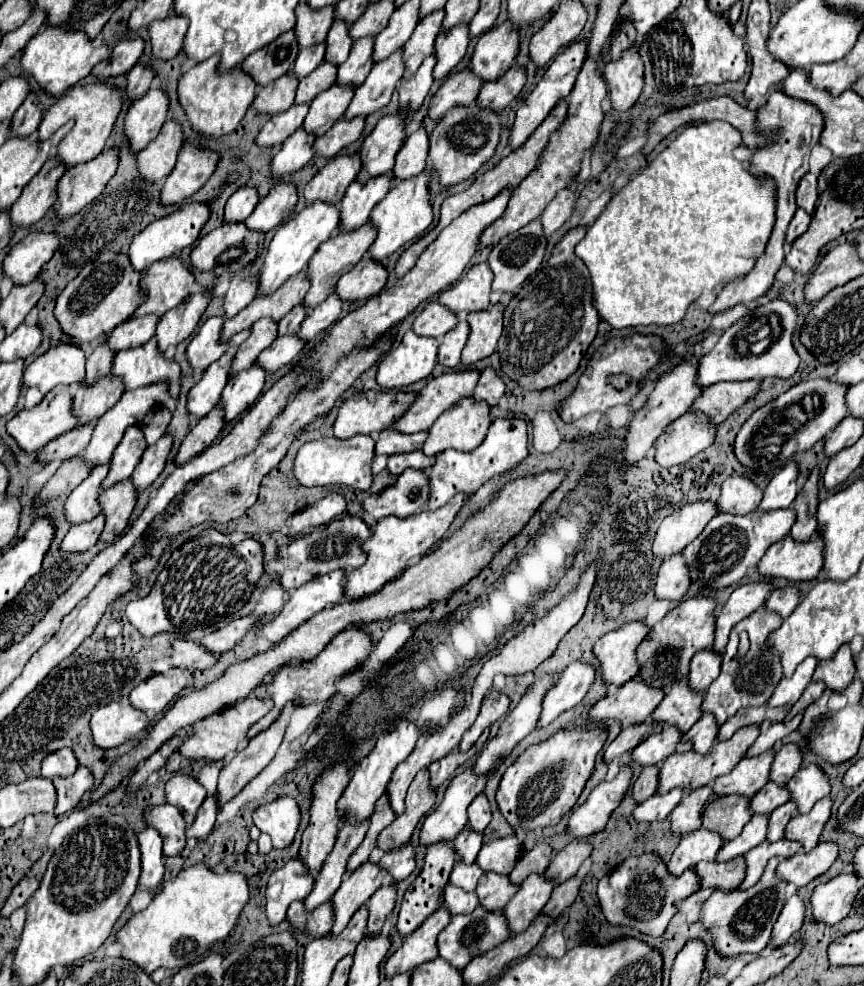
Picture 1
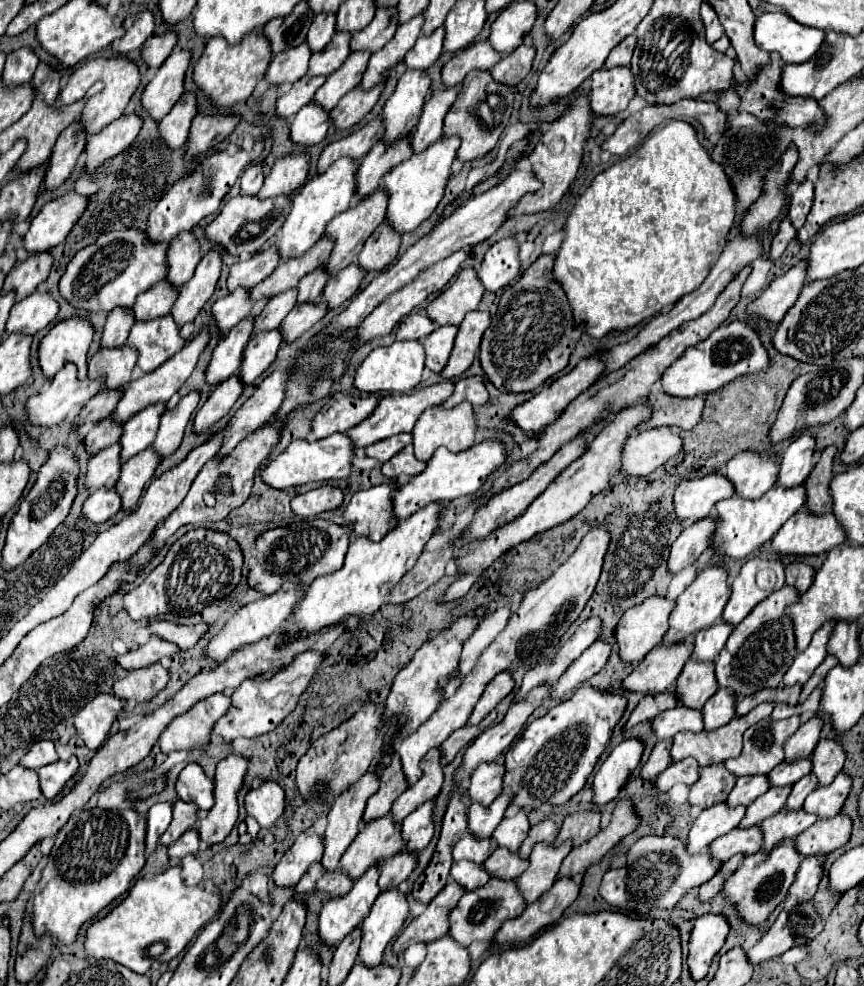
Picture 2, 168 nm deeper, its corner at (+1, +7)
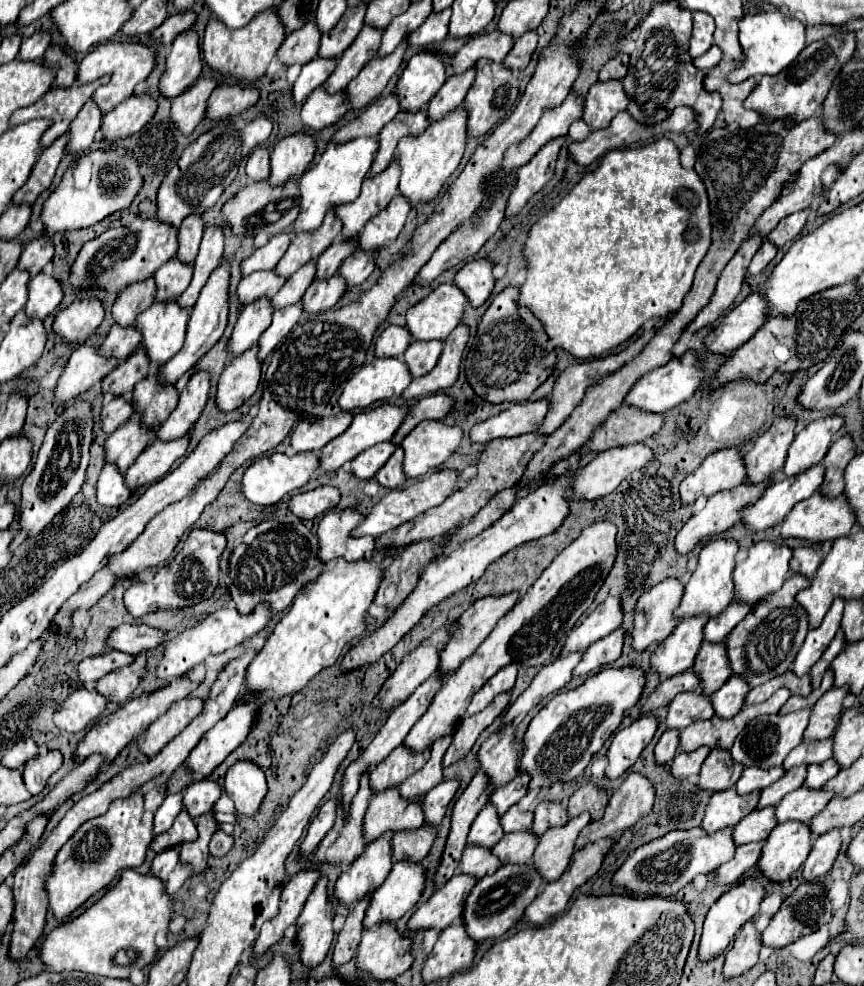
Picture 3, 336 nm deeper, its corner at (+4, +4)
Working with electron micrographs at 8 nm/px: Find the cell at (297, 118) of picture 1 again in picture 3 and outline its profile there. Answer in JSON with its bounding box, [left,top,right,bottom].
[292,58,336,102]

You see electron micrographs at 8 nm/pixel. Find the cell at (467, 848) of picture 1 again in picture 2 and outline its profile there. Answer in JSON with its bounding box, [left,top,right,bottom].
[469,789,513,837]

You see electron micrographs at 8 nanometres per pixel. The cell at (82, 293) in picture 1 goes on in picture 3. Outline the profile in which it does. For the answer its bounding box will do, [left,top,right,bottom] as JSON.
[70,220,178,292]

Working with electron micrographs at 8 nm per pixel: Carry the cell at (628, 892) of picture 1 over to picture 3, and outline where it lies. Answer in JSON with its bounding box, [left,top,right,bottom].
[612,828,734,898]

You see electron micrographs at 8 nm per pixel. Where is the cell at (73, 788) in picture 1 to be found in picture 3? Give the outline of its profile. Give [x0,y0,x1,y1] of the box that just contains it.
[24,750,62,794]

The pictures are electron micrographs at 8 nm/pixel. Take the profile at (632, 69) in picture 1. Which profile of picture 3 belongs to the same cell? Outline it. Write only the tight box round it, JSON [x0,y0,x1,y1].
[582,80,628,130]

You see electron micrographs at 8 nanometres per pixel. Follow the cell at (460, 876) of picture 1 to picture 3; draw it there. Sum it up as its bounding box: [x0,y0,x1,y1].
[466,804,504,850]

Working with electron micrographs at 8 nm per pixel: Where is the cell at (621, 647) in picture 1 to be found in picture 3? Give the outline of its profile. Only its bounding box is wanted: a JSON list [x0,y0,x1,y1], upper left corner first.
[632,580,684,650]

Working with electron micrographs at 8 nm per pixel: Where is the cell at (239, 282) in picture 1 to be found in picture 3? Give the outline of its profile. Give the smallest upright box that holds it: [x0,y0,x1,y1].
[240,232,292,276]

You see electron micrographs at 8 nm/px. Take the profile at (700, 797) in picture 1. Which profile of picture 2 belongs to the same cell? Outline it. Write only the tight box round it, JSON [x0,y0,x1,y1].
[689,763,737,809]

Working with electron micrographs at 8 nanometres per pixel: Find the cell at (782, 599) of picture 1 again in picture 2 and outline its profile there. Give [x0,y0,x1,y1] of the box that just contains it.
[785,561,815,593]

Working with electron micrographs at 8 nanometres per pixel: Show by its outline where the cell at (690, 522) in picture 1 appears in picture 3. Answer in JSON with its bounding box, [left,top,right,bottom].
[680,448,746,504]

